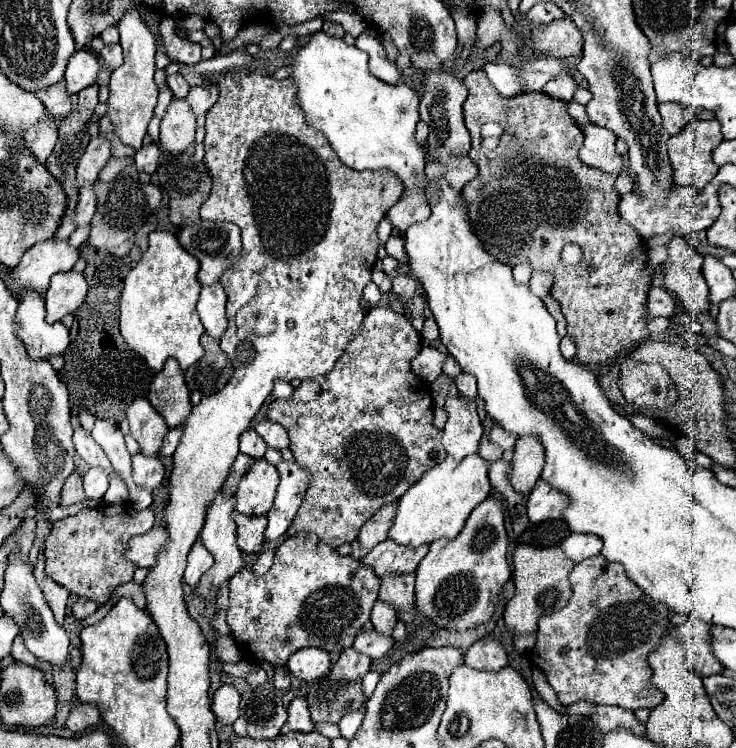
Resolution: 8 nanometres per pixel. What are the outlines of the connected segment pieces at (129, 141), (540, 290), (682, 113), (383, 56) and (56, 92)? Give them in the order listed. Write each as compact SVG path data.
M139 6L127 10L123 18L117 22L119 34L121 34L121 48L125 54L125 62L113 70L111 82L109 82L109 118L115 126L117 136L123 140L123 144L133 146L135 150L143 146L143 138L147 134L147 124L153 118L153 110L157 104L157 86L153 82L155 72L155 36L151 34L149 26L141 18Z
M533 272L529 286L531 286L531 290L535 292L535 296L545 298L545 296L549 296L549 292L551 292L551 282L553 282L553 278L551 278L549 272Z
M669 102L669 104L661 104L659 106L659 114L661 114L661 118L663 118L663 128L671 134L671 136L675 136L677 132L681 132L683 128L685 128L685 124L689 124L689 122L693 122L693 120L709 120L709 118L713 118L713 112L709 112L709 110L689 110L689 108L685 108L685 106L681 106L681 104L673 104L673 102Z
M363 32L357 38L357 48L369 54L369 70L373 76L377 76L379 80L383 80L387 84L403 84L403 78L405 78L403 72L395 66L395 62L391 62L387 58L387 52L379 40L375 40Z
M57 82L49 88L43 88L43 90L37 90L35 96L43 102L43 106L53 112L53 116L65 116L71 112L71 98L65 90L65 82Z

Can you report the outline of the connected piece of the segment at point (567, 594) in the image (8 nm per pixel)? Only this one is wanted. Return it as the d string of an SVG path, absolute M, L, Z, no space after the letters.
M521 544L515 548L513 554L513 584L515 584L515 596L505 606L505 626L513 634L529 634L537 630L537 620L545 612L561 610L573 596L573 586L569 582L569 574L573 570L575 562L569 560L559 546L551 548L535 548Z

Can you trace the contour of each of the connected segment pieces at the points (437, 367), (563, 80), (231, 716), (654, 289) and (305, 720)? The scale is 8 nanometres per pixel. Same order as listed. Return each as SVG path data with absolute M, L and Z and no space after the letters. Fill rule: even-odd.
M423 346L423 348L419 350L419 354L413 358L411 368L413 368L413 372L415 372L417 376L421 376L421 380L433 382L433 380L441 374L441 364L443 364L445 358L447 358L447 356L441 354L441 352L437 352L435 348Z
M559 76L555 80L549 80L543 88L545 94L549 94L557 100L563 100L563 102L571 102L575 90L577 90L577 82L571 76Z
M223 684L215 694L211 702L211 710L223 724L233 724L239 718L239 702L241 696L231 684Z
M651 286L649 290L649 298L647 298L647 306L649 306L649 316L665 316L671 318L675 312L675 300L673 296L659 286Z
M299 696L299 698L295 698L291 704L289 704L289 708L287 708L287 714L289 714L289 718L287 718L287 722L285 722L285 726L283 726L283 730L281 732L291 732L291 730L295 730L295 732L311 732L313 730L313 720L309 718L309 710L307 710L307 698L305 696Z

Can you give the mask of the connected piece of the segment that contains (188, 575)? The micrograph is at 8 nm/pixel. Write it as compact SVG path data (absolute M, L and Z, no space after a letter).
M195 544L187 556L187 570L185 570L185 584L195 588L201 576L213 566L213 556L207 552L203 544Z

